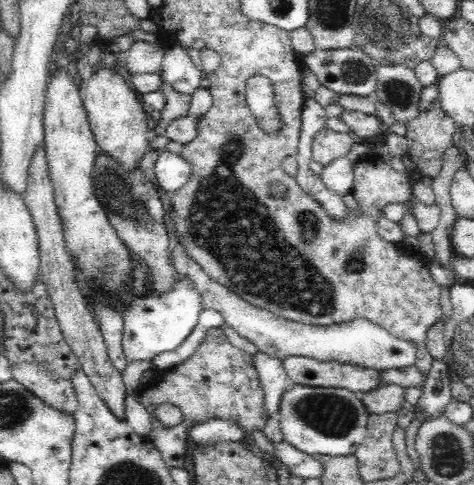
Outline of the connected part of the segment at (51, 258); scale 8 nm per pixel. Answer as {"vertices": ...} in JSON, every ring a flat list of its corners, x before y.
{"vertices":[[44,145,34,151,30,162,27,173,25,202,34,222,39,243,38,279,43,280,47,294,54,304,55,318,62,330,63,338,72,348,74,355,78,356,81,369,84,370,100,398,104,400,109,411,125,421,126,388,124,382,122,382,122,374,121,371,116,370,116,367,110,361,100,326,96,323,90,306,85,303,85,299,79,293,79,287,75,285,73,259,71,259,71,255,67,251,65,239,63,238,62,222,58,218,58,208,55,206,54,188,51,185]]}

